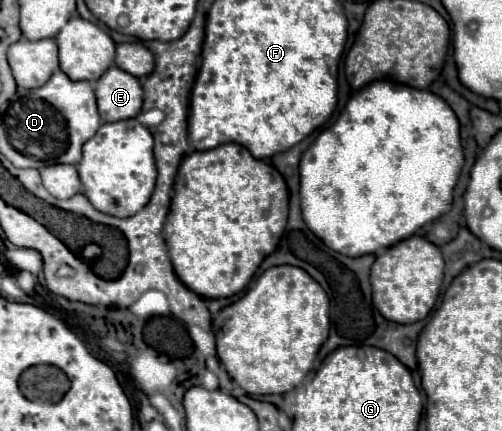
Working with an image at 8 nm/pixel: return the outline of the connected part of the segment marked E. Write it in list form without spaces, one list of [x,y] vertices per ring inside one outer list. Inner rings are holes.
[[[111,66],[97,82],[95,96],[103,122],[135,118],[141,112],[143,88],[135,76]]]

